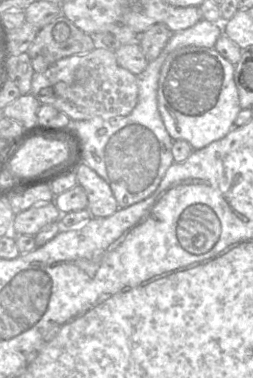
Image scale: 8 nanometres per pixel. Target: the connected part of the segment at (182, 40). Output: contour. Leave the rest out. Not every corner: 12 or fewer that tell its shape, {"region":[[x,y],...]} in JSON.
{"region":[[202,19],[174,32],[161,53],[185,46],[214,48],[222,23]]}

